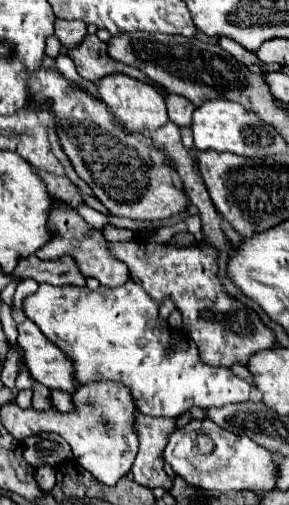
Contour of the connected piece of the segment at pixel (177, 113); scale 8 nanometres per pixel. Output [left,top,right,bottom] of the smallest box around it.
[165,94,195,126]

